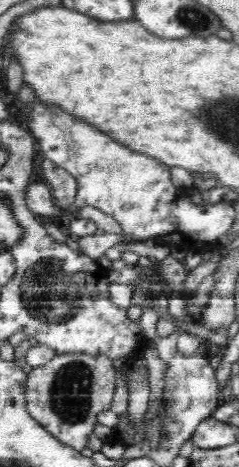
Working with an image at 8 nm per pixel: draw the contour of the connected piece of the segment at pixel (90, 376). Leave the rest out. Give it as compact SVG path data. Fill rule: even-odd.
M62 352L46 362L33 367L28 373L27 409L28 412L48 432L53 433L64 444L75 451L81 451L87 445L87 437L98 423L96 414L104 408L110 408L114 392L114 369L112 358L107 354L89 352Z

